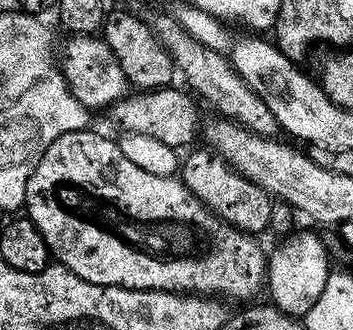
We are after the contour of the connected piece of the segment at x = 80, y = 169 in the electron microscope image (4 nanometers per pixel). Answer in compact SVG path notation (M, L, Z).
M91 130L70 131L61 137L57 137L57 141L50 143L45 149L41 161L33 169L33 173L29 177L29 185L27 186L26 218L31 219L33 225L37 225L41 237L45 237L45 245L62 266L67 267L73 273L77 273L77 277L81 277L93 285L141 289L142 291L177 291L204 297L218 297L223 301L228 301L227 299L247 299L243 301L251 301L256 298L254 295L259 290L264 290L265 284L268 282L267 263L269 255L266 250L263 252L262 245L255 240L258 238L252 232L237 229L233 225L226 223L220 215L210 211L183 184L182 178L175 175L158 176L147 173L140 166L133 165L133 162L129 161L128 157L125 157L114 138L112 140L106 139L105 136L98 135L97 132Z

